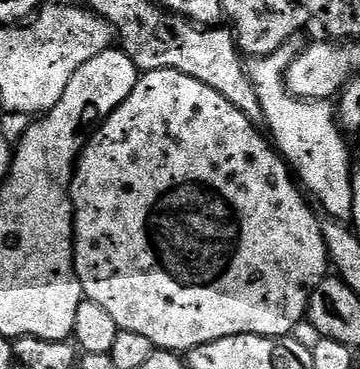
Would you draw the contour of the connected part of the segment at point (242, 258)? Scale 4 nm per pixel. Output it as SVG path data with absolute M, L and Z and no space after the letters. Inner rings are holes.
M176 70L146 71L133 92L129 92L125 104L118 106L88 138L75 166L71 181L71 207L75 210L75 275L79 277L84 299L105 308L120 330L138 332L153 340L157 350L186 352L213 340L225 340L225 336L242 334L256 334L262 338L294 335L297 324L307 317L311 293L329 274L323 227L320 219L311 215L306 201L308 199L297 185L291 167L284 162L268 135L248 120L245 112L233 108L221 92L213 92L209 84L201 84L201 80L193 80L193 76L185 76Z

